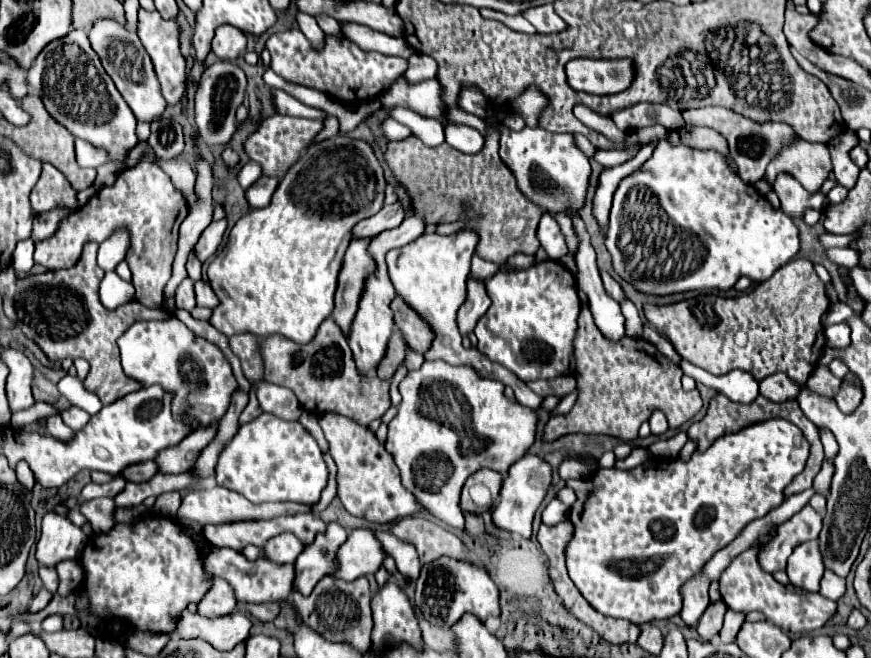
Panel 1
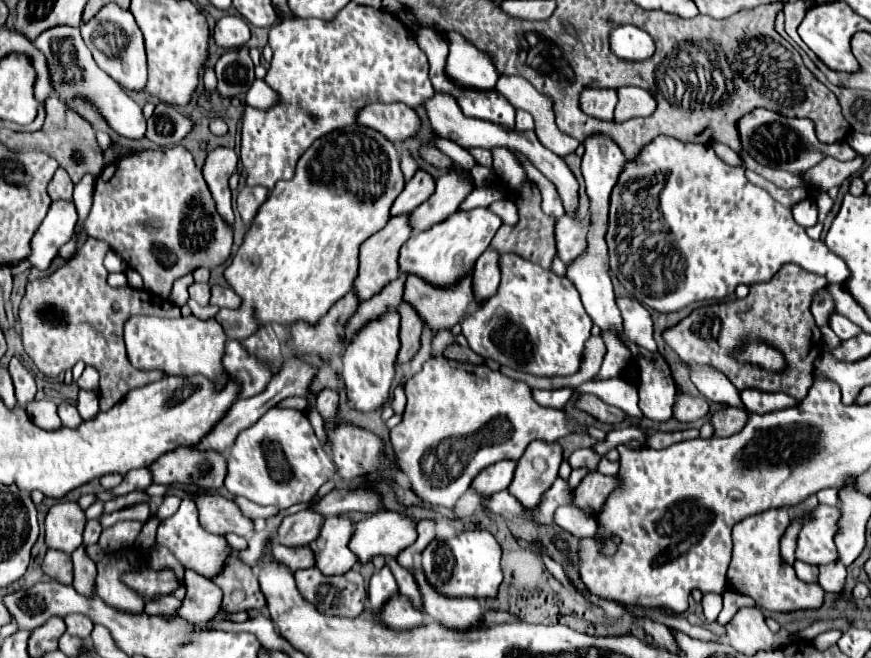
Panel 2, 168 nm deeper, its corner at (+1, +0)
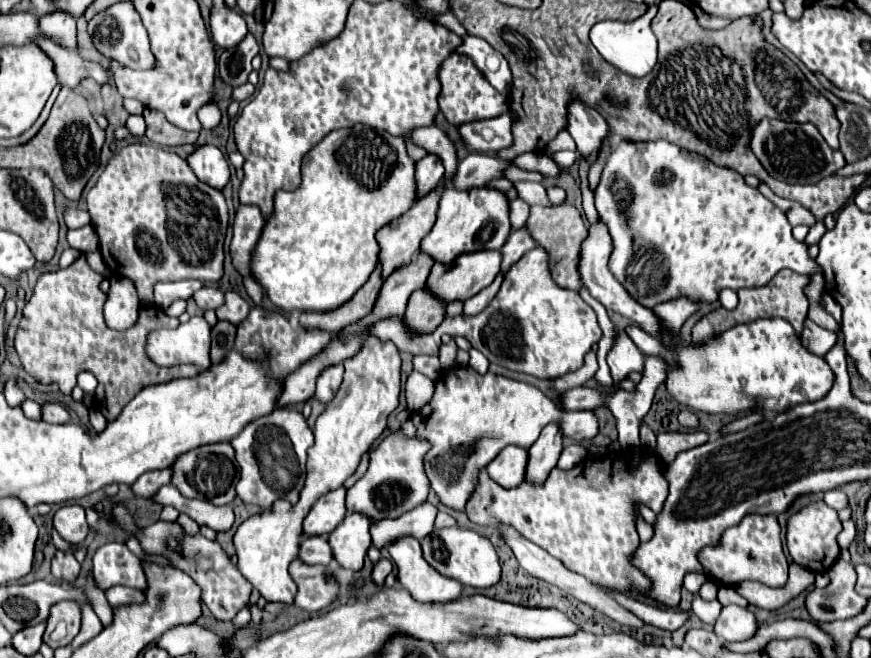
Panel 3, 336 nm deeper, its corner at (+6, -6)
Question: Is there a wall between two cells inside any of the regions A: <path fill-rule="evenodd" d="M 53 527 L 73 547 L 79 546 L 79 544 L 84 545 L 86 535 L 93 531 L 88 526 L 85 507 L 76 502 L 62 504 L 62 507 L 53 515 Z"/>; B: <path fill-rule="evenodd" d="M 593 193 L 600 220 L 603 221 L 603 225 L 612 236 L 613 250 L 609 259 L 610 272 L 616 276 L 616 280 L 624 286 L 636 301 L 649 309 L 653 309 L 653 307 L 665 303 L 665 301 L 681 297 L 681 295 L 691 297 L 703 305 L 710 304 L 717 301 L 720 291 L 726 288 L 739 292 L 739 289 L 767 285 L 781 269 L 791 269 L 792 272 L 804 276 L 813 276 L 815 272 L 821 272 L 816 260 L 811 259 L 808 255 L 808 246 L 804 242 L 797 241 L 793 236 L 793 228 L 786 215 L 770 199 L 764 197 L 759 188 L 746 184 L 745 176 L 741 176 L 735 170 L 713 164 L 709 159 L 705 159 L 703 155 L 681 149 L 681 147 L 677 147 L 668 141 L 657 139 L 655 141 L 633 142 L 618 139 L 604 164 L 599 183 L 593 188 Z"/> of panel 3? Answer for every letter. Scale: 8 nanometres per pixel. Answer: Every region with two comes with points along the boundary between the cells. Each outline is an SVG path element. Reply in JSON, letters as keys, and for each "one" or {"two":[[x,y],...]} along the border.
{"A":"one","B":"one"}

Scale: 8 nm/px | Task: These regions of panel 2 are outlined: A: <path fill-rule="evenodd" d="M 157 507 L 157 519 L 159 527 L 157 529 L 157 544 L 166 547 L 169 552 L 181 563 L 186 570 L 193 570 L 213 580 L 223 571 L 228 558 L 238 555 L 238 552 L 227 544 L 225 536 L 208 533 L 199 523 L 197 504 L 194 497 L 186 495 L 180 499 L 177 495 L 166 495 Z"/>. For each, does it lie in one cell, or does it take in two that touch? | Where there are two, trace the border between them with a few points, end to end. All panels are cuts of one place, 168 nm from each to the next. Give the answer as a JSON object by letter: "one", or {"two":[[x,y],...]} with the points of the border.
{"A":{"two":[[182,500],[173,514],[160,521]]}}

